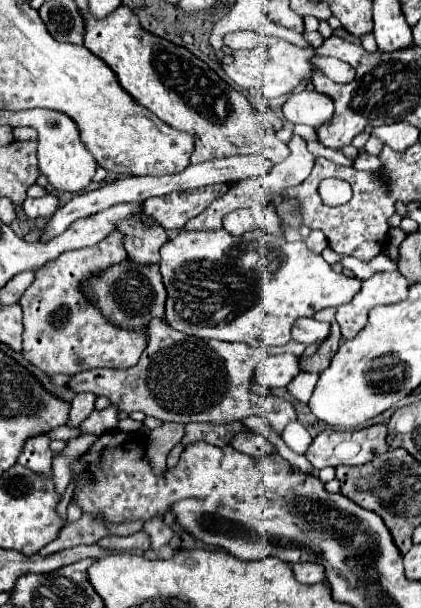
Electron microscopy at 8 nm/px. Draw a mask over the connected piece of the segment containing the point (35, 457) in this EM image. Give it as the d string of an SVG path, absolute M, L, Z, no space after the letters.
M41 433L41 435L27 439L17 463L23 463L25 467L33 469L35 473L49 475L51 473L51 461L53 461L53 451L51 451L49 443L51 443L49 433Z

